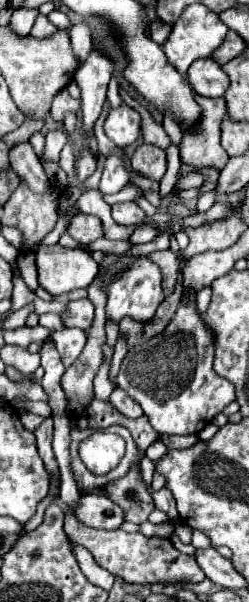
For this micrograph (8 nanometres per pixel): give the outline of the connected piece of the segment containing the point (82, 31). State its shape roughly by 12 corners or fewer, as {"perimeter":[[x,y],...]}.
{"perimeter":[[85,23],[70,29],[73,53],[84,64],[92,48],[90,28]]}

